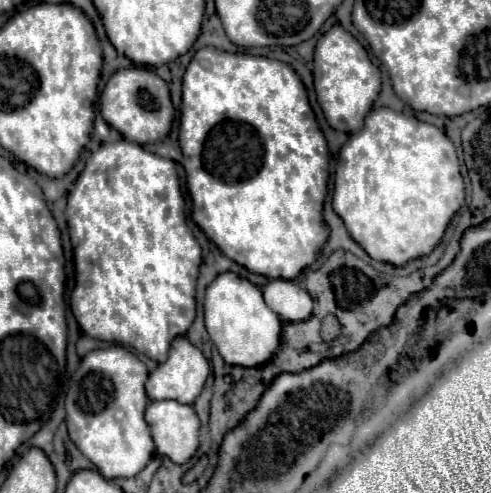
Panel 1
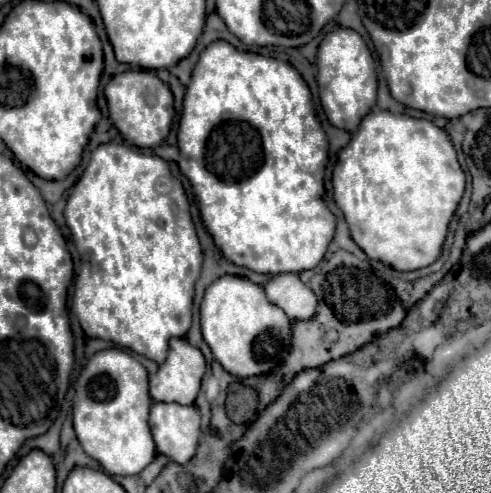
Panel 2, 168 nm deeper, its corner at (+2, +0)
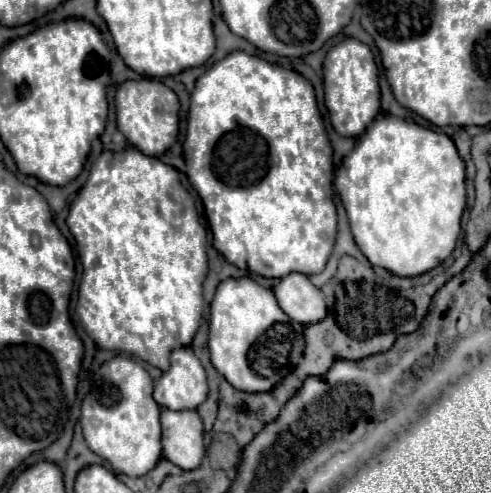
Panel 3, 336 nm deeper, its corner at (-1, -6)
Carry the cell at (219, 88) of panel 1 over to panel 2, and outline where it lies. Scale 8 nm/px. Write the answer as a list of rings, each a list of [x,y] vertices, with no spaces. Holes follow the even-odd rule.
[[[224,40],[206,46],[186,86],[178,148],[178,166],[192,184],[204,226],[230,262],[260,274],[284,274],[310,270],[324,258],[336,226],[322,200],[328,138],[316,120],[308,84],[288,62],[238,52]]]

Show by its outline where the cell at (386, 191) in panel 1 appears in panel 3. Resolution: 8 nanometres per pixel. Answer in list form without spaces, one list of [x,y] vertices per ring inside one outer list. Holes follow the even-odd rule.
[[[381,114],[343,158],[335,174],[335,188],[347,210],[355,242],[373,266],[381,266],[397,276],[419,276],[433,270],[455,250],[467,204],[465,162],[447,134]]]

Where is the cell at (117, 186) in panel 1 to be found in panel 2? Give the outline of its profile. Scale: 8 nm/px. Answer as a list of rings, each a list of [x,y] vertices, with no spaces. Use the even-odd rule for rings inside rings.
[[[126,142],[100,144],[94,150],[84,174],[74,184],[74,188],[70,190],[70,196],[68,196],[68,202],[66,202],[66,208],[64,208],[64,218],[66,218],[65,225],[70,229],[72,238],[72,242],[68,241],[67,244],[69,248],[72,246],[77,250],[77,253],[71,253],[72,259],[80,260],[80,266],[84,266],[75,277],[74,298],[72,298],[72,314],[78,318],[84,334],[88,338],[110,340],[118,346],[130,348],[136,354],[142,354],[142,356],[162,364],[166,360],[168,340],[172,336],[186,336],[186,332],[190,328],[194,284],[200,276],[200,266],[202,266],[202,250],[200,250],[200,242],[198,242],[198,236],[196,236],[196,230],[194,230],[194,224],[192,224],[192,218],[190,218],[190,212],[188,212],[188,198],[184,194],[184,188],[182,188],[180,180],[172,176],[170,168],[168,168],[168,162],[156,155],[143,154],[141,149]]]

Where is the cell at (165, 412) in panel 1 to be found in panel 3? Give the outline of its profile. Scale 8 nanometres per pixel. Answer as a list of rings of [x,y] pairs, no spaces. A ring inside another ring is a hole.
[[[161,410],[163,456],[183,470],[195,470],[205,454],[203,422],[195,410]]]

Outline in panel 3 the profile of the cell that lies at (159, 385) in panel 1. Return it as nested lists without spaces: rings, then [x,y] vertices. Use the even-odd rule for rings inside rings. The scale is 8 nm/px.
[[[189,346],[173,350],[171,368],[157,380],[153,398],[169,410],[195,410],[207,398],[205,370]]]

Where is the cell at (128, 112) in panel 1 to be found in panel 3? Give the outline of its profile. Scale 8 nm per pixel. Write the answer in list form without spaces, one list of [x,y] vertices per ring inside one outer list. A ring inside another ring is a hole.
[[[153,78],[127,80],[115,94],[117,128],[123,136],[147,156],[161,156],[175,144],[179,134],[179,100],[171,88]]]

